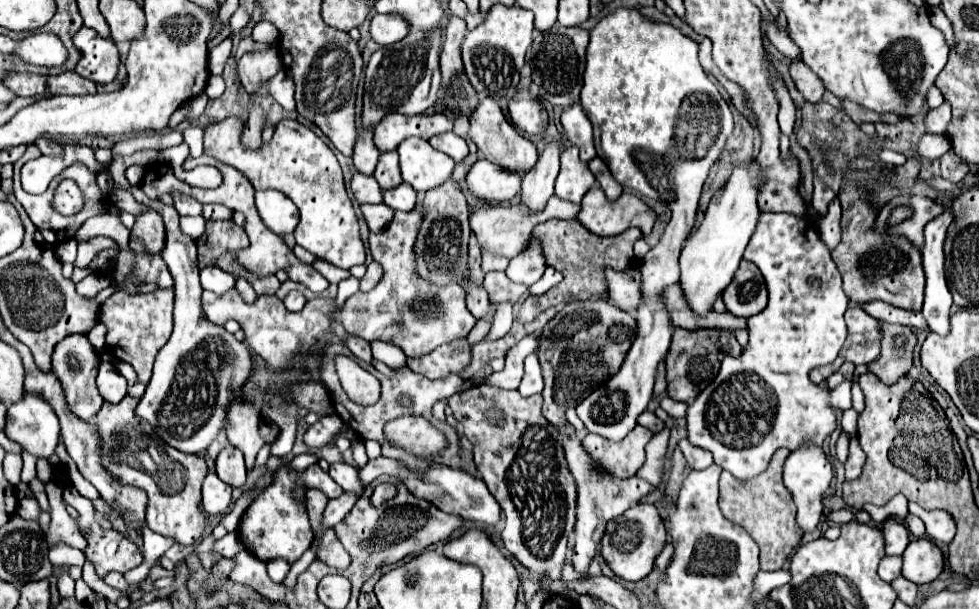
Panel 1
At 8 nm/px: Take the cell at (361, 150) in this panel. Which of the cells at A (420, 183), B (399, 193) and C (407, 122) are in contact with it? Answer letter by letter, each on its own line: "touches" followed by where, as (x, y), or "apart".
A: apart
B: apart
C: touches (374, 141)

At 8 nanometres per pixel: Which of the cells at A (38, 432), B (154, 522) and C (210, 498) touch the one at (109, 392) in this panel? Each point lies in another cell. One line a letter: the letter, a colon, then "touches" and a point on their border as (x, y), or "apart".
A: apart
B: touches (117, 402)
C: apart

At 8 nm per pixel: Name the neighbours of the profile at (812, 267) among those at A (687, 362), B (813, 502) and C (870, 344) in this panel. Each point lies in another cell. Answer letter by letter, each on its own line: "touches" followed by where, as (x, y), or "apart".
A: touches (716, 375)
B: touches (806, 447)
C: touches (838, 351)

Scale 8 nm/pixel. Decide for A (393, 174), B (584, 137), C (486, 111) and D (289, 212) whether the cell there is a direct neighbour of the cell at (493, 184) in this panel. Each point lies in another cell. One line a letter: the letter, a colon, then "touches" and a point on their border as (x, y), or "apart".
A: apart
B: apart
C: touches (503, 166)
D: apart

